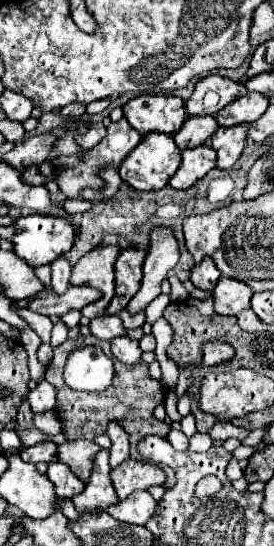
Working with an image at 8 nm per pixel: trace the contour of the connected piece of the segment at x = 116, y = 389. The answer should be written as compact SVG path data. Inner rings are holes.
M88 335L86 337L72 338L72 340L66 340L62 342L60 346L54 348L54 358L52 362L48 364L46 368L46 380L50 384L54 384L58 388L58 404L56 404L56 412L58 412L58 418L62 422L62 434L66 436L66 440L78 440L78 438L86 438L86 440L94 440L98 434L104 434L106 432L106 424L108 420L122 420L126 430L130 432L130 457L134 460L142 460L142 456L138 454L137 444L154 434L154 436L160 436L160 438L166 438L170 428L166 422L160 422L154 418L150 418L150 422L138 423L140 418L148 418L152 416L154 408L160 406L166 398L166 388L162 386L160 380L154 380L150 378L148 374L148 364L146 362L138 362L138 364L124 364L124 362L118 362L116 358L112 360L114 362L114 368L116 368L116 376L114 376L114 382L110 384L108 390L104 392L74 392L72 388L68 388L62 380L62 370L64 370L64 362L66 362L66 352L74 350L74 346L93 345L100 346L106 356L114 356L110 352L110 342L102 341ZM136 418L136 423L134 423Z

